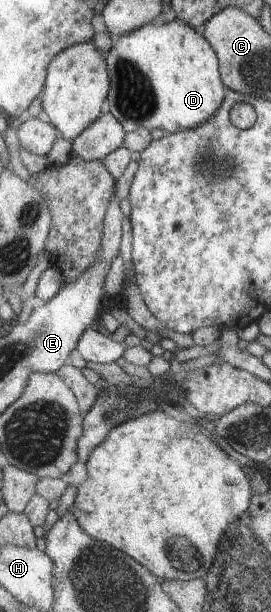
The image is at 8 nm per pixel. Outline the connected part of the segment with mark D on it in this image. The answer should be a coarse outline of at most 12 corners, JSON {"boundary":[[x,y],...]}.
{"boundary":[[178,18],[105,54],[109,113],[187,131],[229,89],[214,49]]}

